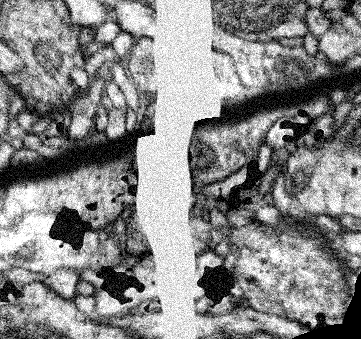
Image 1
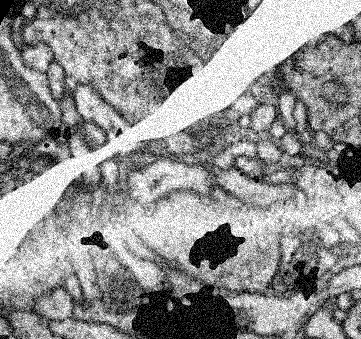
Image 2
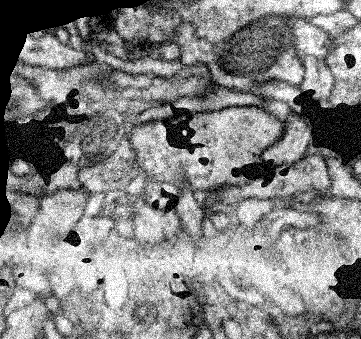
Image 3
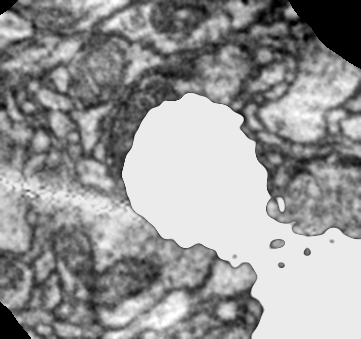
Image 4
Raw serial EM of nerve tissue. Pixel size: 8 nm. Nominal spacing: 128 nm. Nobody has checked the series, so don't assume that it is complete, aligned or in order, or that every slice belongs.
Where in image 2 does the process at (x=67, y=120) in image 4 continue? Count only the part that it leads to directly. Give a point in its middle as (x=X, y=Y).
(x=261, y=118)

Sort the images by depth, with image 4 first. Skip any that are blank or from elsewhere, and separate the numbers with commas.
4, 1, 2, 3

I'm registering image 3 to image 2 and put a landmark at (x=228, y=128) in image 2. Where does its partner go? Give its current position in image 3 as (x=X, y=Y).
(x=241, y=244)

